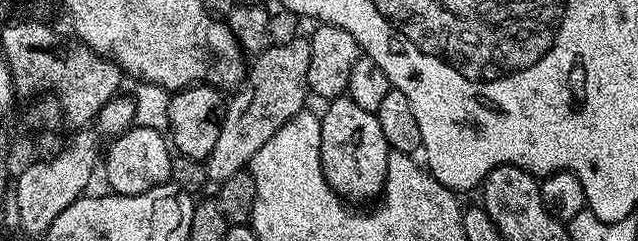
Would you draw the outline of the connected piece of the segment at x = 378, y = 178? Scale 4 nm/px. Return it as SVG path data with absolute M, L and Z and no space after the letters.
M347 97L332 100L320 116L321 120L321 168L327 185L342 199L353 205L365 205L368 199L376 200L385 190L387 161L391 149L374 112L359 109L355 101Z

